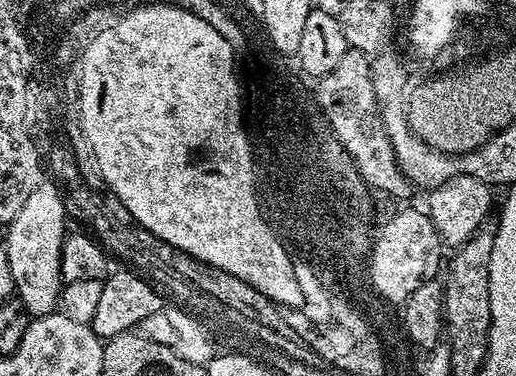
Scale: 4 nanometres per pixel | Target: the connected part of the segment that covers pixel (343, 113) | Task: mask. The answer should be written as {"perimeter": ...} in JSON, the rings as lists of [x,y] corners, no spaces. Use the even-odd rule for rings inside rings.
{"perimeter":[[[348,49],[346,56],[325,78],[319,79],[314,86],[315,100],[330,120],[335,136],[345,146],[357,164],[362,181],[377,195],[389,194],[392,198],[408,198],[414,193],[411,180],[405,177],[396,162],[394,144],[390,140],[384,118],[380,115],[378,96],[374,92],[372,67],[369,55],[360,50]]]}

